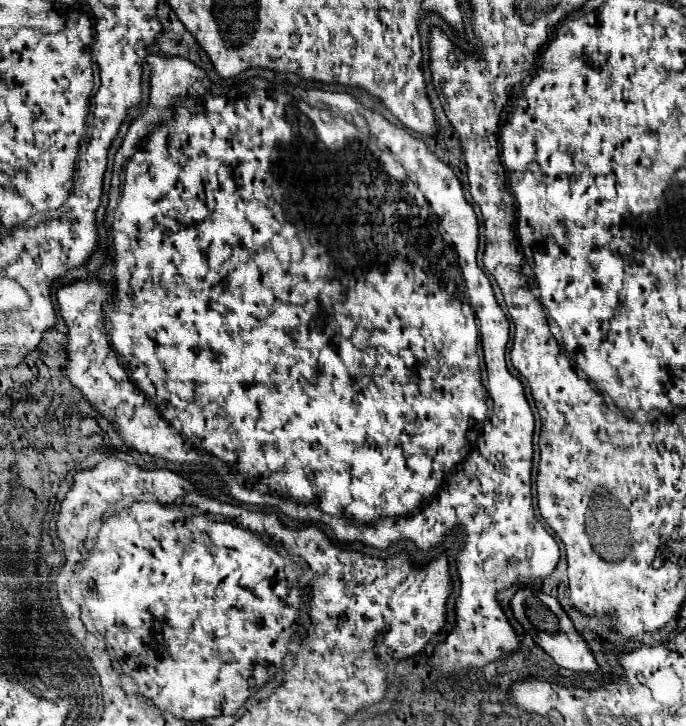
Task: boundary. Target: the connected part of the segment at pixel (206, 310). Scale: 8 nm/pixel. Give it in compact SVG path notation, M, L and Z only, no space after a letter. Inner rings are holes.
M152 54L152 56L148 56L148 64L150 64L150 86L152 86L152 88L150 88L150 104L148 104L148 110L146 110L146 112L144 112L144 114L142 114L142 116L140 116L140 118L136 118L136 120L134 120L134 122L132 122L132 124L130 124L130 128L128 128L128 134L126 134L126 136L124 136L124 142L122 142L122 146L120 146L120 148L118 148L118 152L116 152L116 160L114 160L114 170L112 170L112 188L114 188L114 190L120 190L120 184L122 184L122 172L124 172L124 166L126 166L126 162L128 162L128 158L132 158L132 150L136 150L136 146L140 146L140 138L144 138L144 134L148 134L148 130L152 130L152 126L156 126L156 122L164 122L164 118L168 118L168 114L172 114L172 98L176 98L176 102L178 102L178 100L180 100L180 98L184 98L184 100L182 100L182 102L178 102L178 104L176 104L176 108L174 108L174 118L172 118L172 120L170 120L170 122L166 122L166 124L162 124L162 126L158 126L158 128L156 128L156 130L154 130L154 132L152 132L152 134L150 134L150 136L148 136L148 138L146 138L146 142L144 142L144 146L142 146L142 148L140 148L140 150L138 150L138 152L136 152L136 154L134 154L134 158L132 158L132 160L130 160L130 162L128 162L128 168L126 168L126 180L124 180L124 186L122 186L122 198L120 198L120 204L118 204L118 208L116 208L116 212L114 212L114 224L112 224L112 238L114 238L114 250L113 250L113 251L114 251L114 254L113 254L113 257L112 257L112 258L110 258L110 259L109 259L109 260L107 260L107 261L106 261L106 262L105 262L105 264L104 264L104 265L103 265L103 266L113 266L113 267L114 267L114 277L115 277L115 282L114 282L114 286L112 286L112 284L110 284L110 282L108 282L108 284L104 284L104 282L100 282L100 280L108 280L108 272L102 272L102 276L98 276L98 278L88 278L88 280L78 280L78 282L74 282L74 284L68 284L68 286L62 286L62 288L60 288L60 290L58 290L58 292L56 292L56 298L58 298L58 302L60 302L60 314L62 314L62 318L64 318L64 322L66 322L66 326L68 326L68 344L66 344L66 354L68 354L68 366L66 366L66 370L68 370L68 376L70 376L70 382L72 382L72 384L74 384L74 386L76 386L76 388L80 388L80 390L82 390L82 394L84 394L84 398L86 398L86 400L88 400L88 402L90 402L90 404L92 404L92 406L96 406L96 410L100 410L100 412L102 412L102 414L104 414L104 416L106 416L106 418L108 418L108 420L110 420L110 422L114 422L114 424L116 424L116 428L118 428L118 432L120 432L120 434L122 434L122 438L124 438L124 442L126 442L126 444L128 444L128 446L132 446L132 448L134 448L134 450L138 450L138 452L142 452L142 454L150 454L150 456L156 456L156 458L157 458L157 459L164 459L164 460L166 460L166 461L173 461L173 462L205 462L205 461L210 461L210 462L212 462L212 463L213 463L213 464L211 464L211 465L212 465L212 467L213 467L213 468L214 468L214 469L216 469L216 470L217 470L217 477L218 477L218 480L219 480L219 481L220 481L220 482L221 482L221 483L222 483L222 486L221 486L221 488L222 488L222 491L223 491L223 492L226 492L226 494L230 494L230 496L232 496L232 498L236 498L236 500L240 500L240 502L244 502L244 504L256 504L256 506L272 506L272 508L280 508L280 510L282 510L282 512L284 512L284 514L286 514L286 516L290 516L290 518L294 518L294 520L300 520L300 522L322 522L322 524L326 524L326 526L330 526L330 528L332 528L332 530L334 530L334 532L336 532L336 538L338 538L338 540L340 540L340 542L364 542L364 544L368 544L368 546L372 546L372 548L378 548L378 550L382 550L382 548L386 548L386 546L388 546L388 544L390 544L390 542L396 542L396 540L400 540L400 538L410 538L410 540L414 540L414 542L416 542L416 546L418 546L418 548L420 548L420 550L422 550L422 552L428 552L428 550L430 550L430 548L432 548L432 546L436 546L436 544L440 544L440 540L442 540L442 538L444 538L444 534L446 534L446 532L450 532L450 530L452 530L452 528L464 528L464 532L466 532L466 534L468 534L468 538L466 538L466 544L464 544L464 550L462 550L462 554L460 554L460 556L458 556L458 572L460 572L460 578L462 578L462 590L460 590L460 598L458 598L458 604L456 604L456 616L458 616L458 618L456 618L456 628L454 628L454 630L452 630L452 632L450 632L450 634L448 634L448 640L446 640L446 642L442 642L442 644L438 644L438 646L436 646L436 650L434 650L434 654L432 654L432 656L430 656L430 660L428 660L428 664L430 664L430 666L432 666L432 668L436 668L436 670L440 670L440 672L466 672L466 670L470 670L470 668L484 668L484 666L486 666L486 664L490 664L490 662L494 662L494 660L500 660L500 658L506 658L506 656L508 656L508 654L510 654L510 652L514 652L514 650L518 650L518 648L520 648L520 640L518 640L518 636L516 636L516 634L514 634L514 630L512 630L512 626L510 626L510 622L508 622L508 618L506 618L506 616L504 616L504 612L502 612L502 608L500 608L500 606L498 606L498 600L496 600L496 594L498 594L498 592L500 592L500 590L504 590L504 588L508 588L508 586L510 586L510 584L514 584L514 582L518 582L518 578L520 578L520 576L526 576L526 578L544 578L544 576L550 576L550 574L552 574L552 572L554 572L554 568L556 568L556 564L558 564L558 558L560 558L560 550L558 550L558 544L556 544L556 540L554 540L554 538L552 538L552 536L550 536L550 534L548 534L548 532L546 532L546 528L544 528L544 526L542 526L542 524L540 524L540 522L538 522L538 520L536 520L536 514L534 514L534 506L532 506L532 494L530 494L530 472L532 472L532 432L534 432L534 416L532 416L532 410L530 410L530 406L528 406L528 402L526 402L526 396L524 396L524 388L522 388L522 384L520 384L520 380L518 380L518 378L514 378L514 376L512 376L512 374L510 374L510 372L508 372L508 368L506 368L506 358L504 358L504 350L506 350L506 344L508 344L508 330L510 330L510 324L508 324L508 320L506 320L506 316L504 316L504 312L502 312L502 308L500 308L500 306L498 306L498 302L496 302L496 298L494 298L494 292L492 292L492 286L490 286L490 282L488 282L488 278L486 278L486 274L484 274L484 272L482 272L482 270L480 270L480 268L478 268L478 264L476 264L476 252L478 252L478 220L476 220L476 214L474 214L474 210L472 210L472 206L470 206L470 202L468 202L468 200L466 200L466 198L464 198L464 190L462 190L462 184L460 184L460 182L458 182L458 178L456 178L456 174L454 174L454 172L452 172L452 168L450 168L450 166L448 166L448 164L444 164L444 162L440 162L440 160L438 160L438 158L436 158L436 156L434 156L434 154L432 154L432 152L430 152L430 150L428 150L428 146L426 146L426 144L424 144L424 142L422 142L422 140L416 140L416 138L414 138L414 136L410 136L410 134L408 134L408 132L406 132L406 130L402 130L402 128L398 128L398 126L394 126L394 124L390 124L390 122L388 122L388 120L386 120L386 118L382 118L382 116L380 116L380 114L376 114L376 112L372 112L372 110L366 110L366 108L364 108L364 106L362 106L362 104L358 104L358 102L356 102L356 98L354 98L354 96L350 96L350 94L342 94L342 92L326 92L326 90L306 90L306 92L302 92L302 96L300 96L300 98L302 98L302 100L304 100L304 102L308 102L308 104L310 104L310 106L308 106L308 104L304 104L304 102L302 102L302 100L298 100L298 98L292 98L292 96L278 96L278 98L274 98L274 96L270 96L270 94L266 94L266 92L260 92L260 94L254 94L254 96L250 96L250 98L252 98L252 100L250 100L250 98L242 98L242 100L232 100L232 98L228 98L228 96L212 96L212 94L208 94L208 92L210 92L210 90L212 90L212 82L210 82L210 80L208 80L208 76L206 76L206 74L204 74L204 70L200 70L200 68L198 68L198 66L194 66L194 64L192 64L192 62L188 62L188 60L184 60L184 58L162 58L162 56L156 56L156 54ZM478 330L480 330L480 342L482 342L482 350L484 350L484 364L486 364L486 380L488 380L488 382L486 382L486 388L484 388L484 386L482 386L482 368L480 368L480 358L478 358L478 352L476 352L476 350L478 350ZM486 390L488 390L488 394L490 394L490 400L492 400L492 414L490 414L490 416L488 416L488 420L486 420L486 410L488 410L488 408L486 408ZM160 414L162 414L162 416L164 416L164 418L166 418L166 420L168 420L168 422L170 422L170 424L172 424L172 426L174 426L174 428L176 428L176 430L178 430L178 432L180 432L180 434L182 434L182 436L184 436L184 438L188 438L188 440L190 440L190 442L192 442L192 446L190 446L190 444L188 444L188 442L186 442L186 440L184 440L184 438L182 438L182 436L180 436L180 434L178 434L178 432L176 432L176 430L175 430L175 429L174 429L174 428L173 428L173 427L172 427L172 426L171 426L171 425L170 425L170 424L169 424L169 423L168 423L168 422L166 422L166 420L164 420L164 418L162 418L162 416L160 416ZM476 436L478 436L478 444L476 444L476 448L474 448L474 450L472 450L472 452L470 452L470 438L472 438L472 440L476 440ZM221 460L224 460L224 462L228 462L228 464L232 464L232 466L234 466L234 468L236 468L236 472L238 472L238 474L240 474L240 476L242 476L242 478L244 478L244 480L248 480L248 482L242 482L242 480L238 480L238 478L236 478L236 476L235 476L235 474L236 474L236 472L234 472L234 471L233 471L233 470L232 470L232 469L231 469L231 468L230 468L230 467L229 467L229 465L227 465L227 464L226 464L226 463L224 463L224 462L223 462L223 461L221 461ZM249 482L254 482L254 484L258 484L258 486L266 486L266 490L268 490L268 492L274 492L274 494L268 494L268 492L260 492L260 490L256 490L256 488L255 488L255 487L254 487L254 486L253 486L253 485L251 485L251 484L250 484L250 483L249 483ZM416 510L422 510L422 512L420 512L420 514L416 514L416 516L414 516L414 518L410 518L410 522L404 522L404 524L392 524L392 526L382 526L382 524L380 524L380 526L378 526L378 528L376 528L376 526L356 526L356 524L372 524L372 522L374 522L374 520L378 520L378 518L382 518L382 516L398 516L398 514L414 514L414 512L416 512Z

